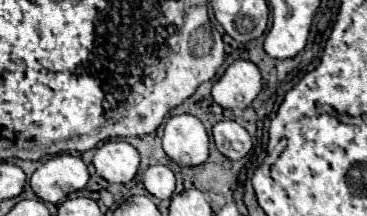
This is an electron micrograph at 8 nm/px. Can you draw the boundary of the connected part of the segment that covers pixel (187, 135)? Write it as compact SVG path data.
M194 115L170 117L164 125L162 147L180 167L202 165L208 159L208 135Z

